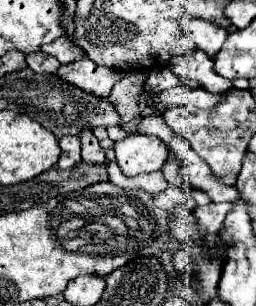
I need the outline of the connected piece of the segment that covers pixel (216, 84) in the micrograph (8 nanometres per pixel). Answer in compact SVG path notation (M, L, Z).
M196 50L192 54L174 58L168 68L178 76L178 78L190 78L194 82L200 82L200 88L208 90L210 94L220 94L222 90L230 90L232 82L226 78L220 78L214 68L212 60L208 58L206 52Z

